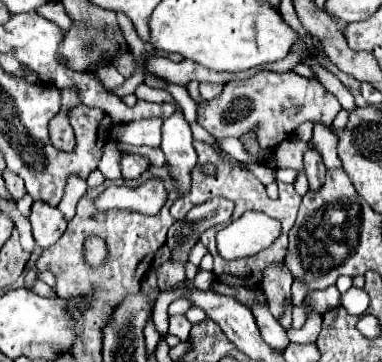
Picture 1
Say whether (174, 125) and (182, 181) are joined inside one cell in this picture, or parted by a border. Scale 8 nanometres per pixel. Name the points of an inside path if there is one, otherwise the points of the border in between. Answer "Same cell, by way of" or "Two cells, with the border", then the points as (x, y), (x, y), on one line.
Same cell, by way of (172, 154)

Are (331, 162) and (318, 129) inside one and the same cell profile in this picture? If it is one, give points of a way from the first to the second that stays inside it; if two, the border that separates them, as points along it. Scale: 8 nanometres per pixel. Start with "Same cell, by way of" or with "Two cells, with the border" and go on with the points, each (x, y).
Same cell, by way of (326, 146)

